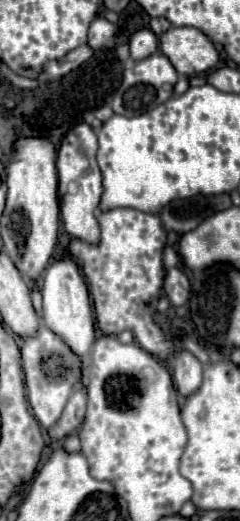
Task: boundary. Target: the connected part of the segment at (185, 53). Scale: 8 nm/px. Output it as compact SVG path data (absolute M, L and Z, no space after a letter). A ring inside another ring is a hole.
M169 28L161 38L161 52L171 60L175 70L185 76L207 74L219 62L219 52L213 42L197 28Z

